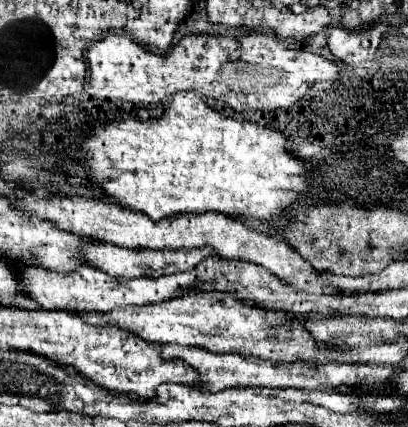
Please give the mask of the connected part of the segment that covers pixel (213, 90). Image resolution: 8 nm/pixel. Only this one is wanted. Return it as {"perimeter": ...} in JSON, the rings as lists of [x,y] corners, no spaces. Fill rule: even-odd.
{"perimeter":[[[248,33],[243,38],[239,34],[185,36],[163,54],[149,52],[125,36],[107,36],[89,48],[89,66],[91,78],[87,92],[97,100],[123,100],[145,106],[163,104],[175,92],[191,90],[193,84],[201,96],[225,100],[237,112],[293,108],[309,96],[313,84],[339,80],[343,72],[321,54],[285,48],[264,33]]]}

